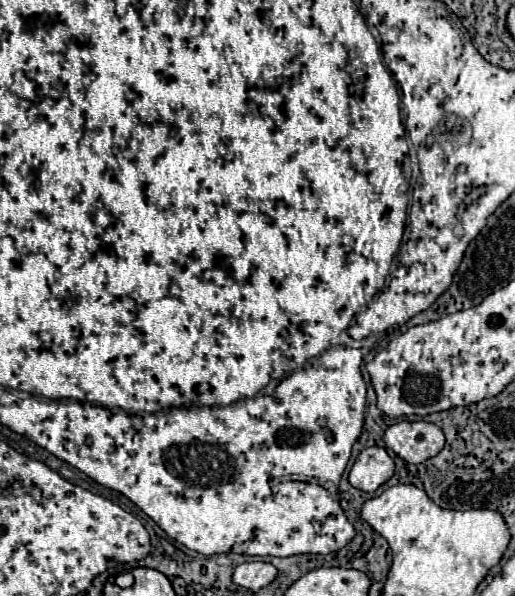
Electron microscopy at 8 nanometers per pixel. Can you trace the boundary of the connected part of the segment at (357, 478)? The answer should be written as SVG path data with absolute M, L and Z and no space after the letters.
M366 448L350 470L350 484L364 492L376 492L394 476L394 460L384 448Z

